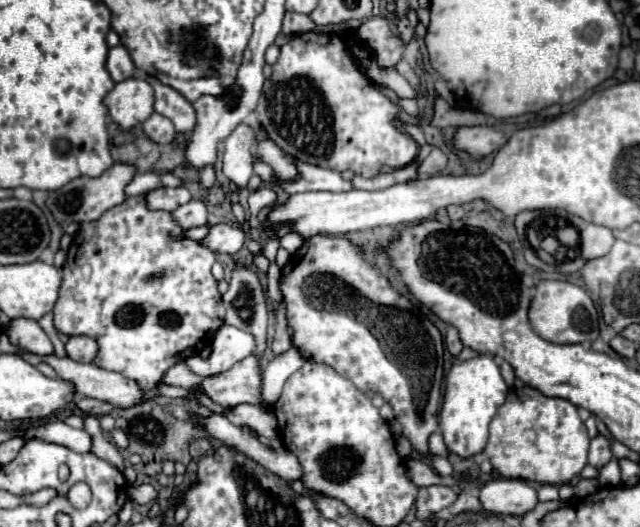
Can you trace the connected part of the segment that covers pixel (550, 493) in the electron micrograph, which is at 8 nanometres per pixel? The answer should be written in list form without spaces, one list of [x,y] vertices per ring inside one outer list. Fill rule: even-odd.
[[[541,485],[537,489],[537,497],[539,497],[539,501],[557,501],[559,499],[557,487],[555,485]]]

